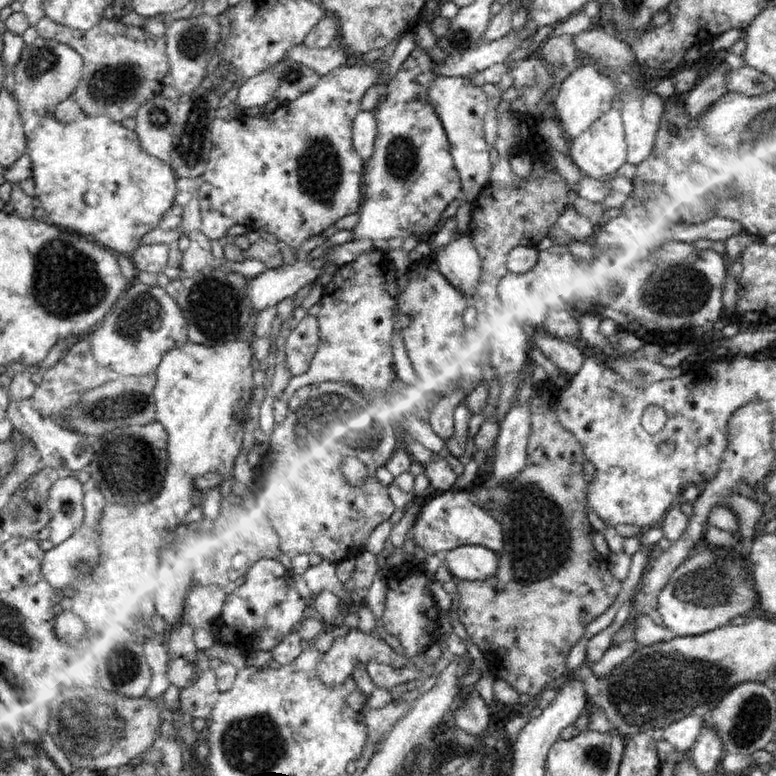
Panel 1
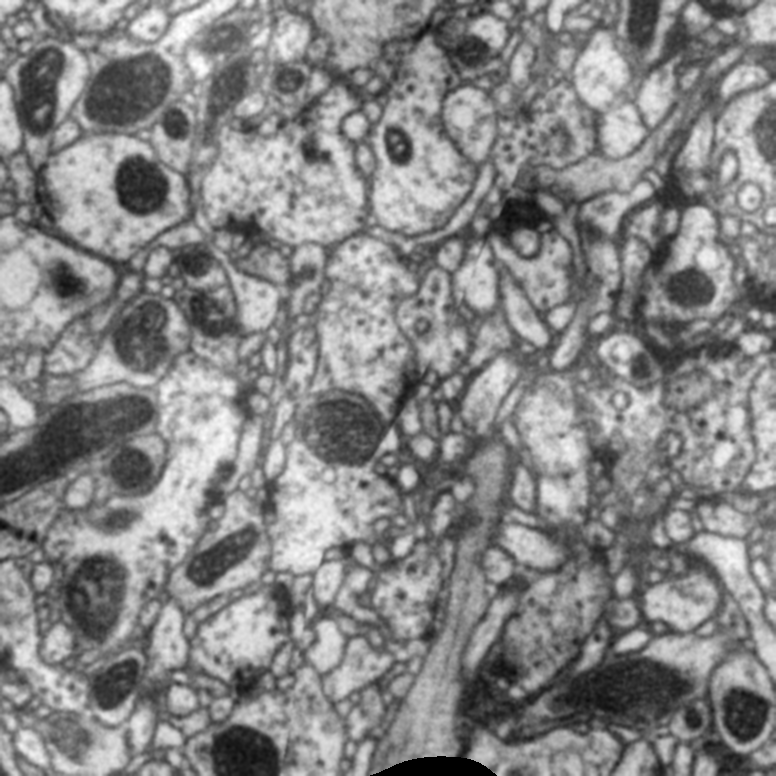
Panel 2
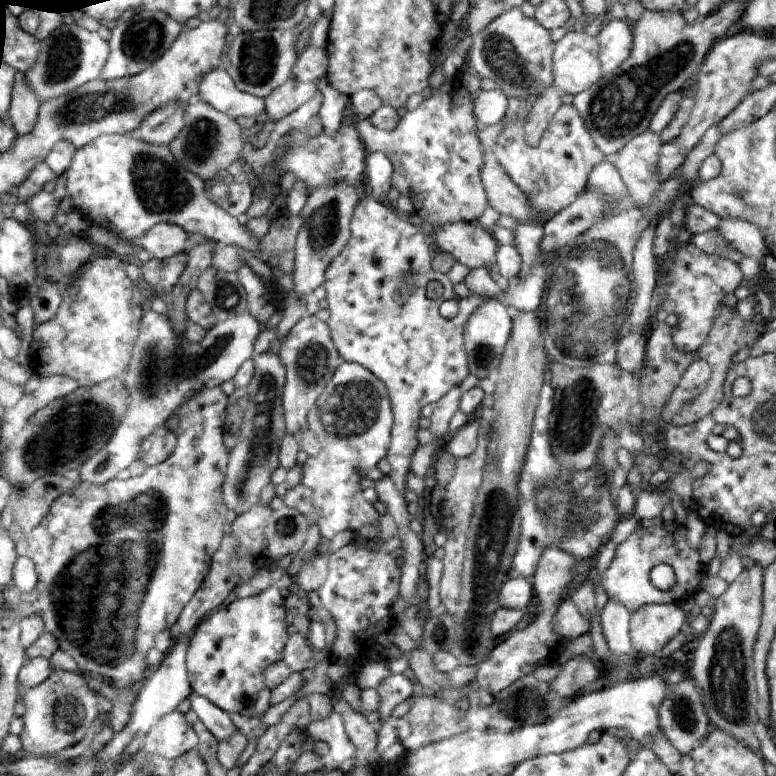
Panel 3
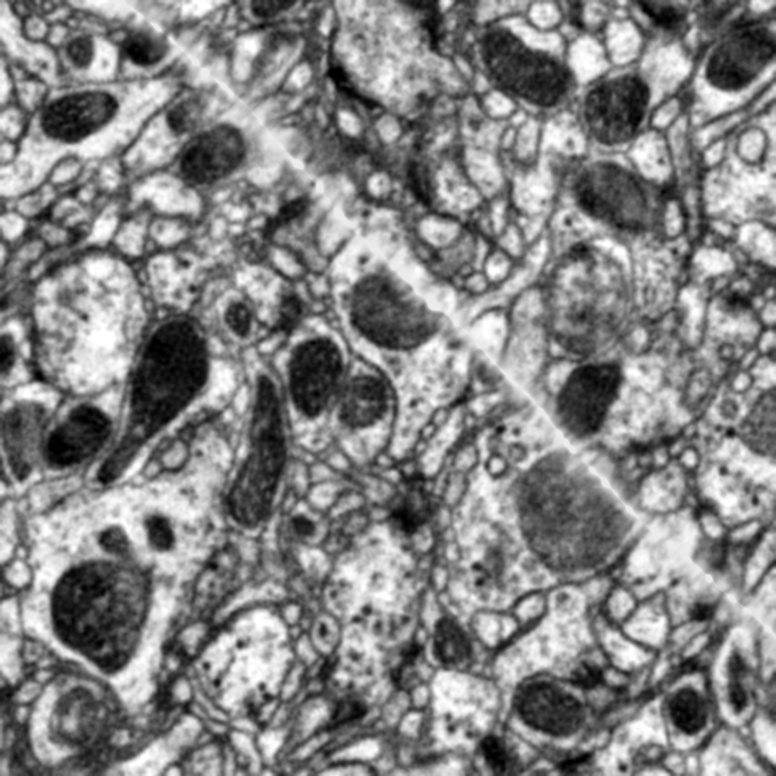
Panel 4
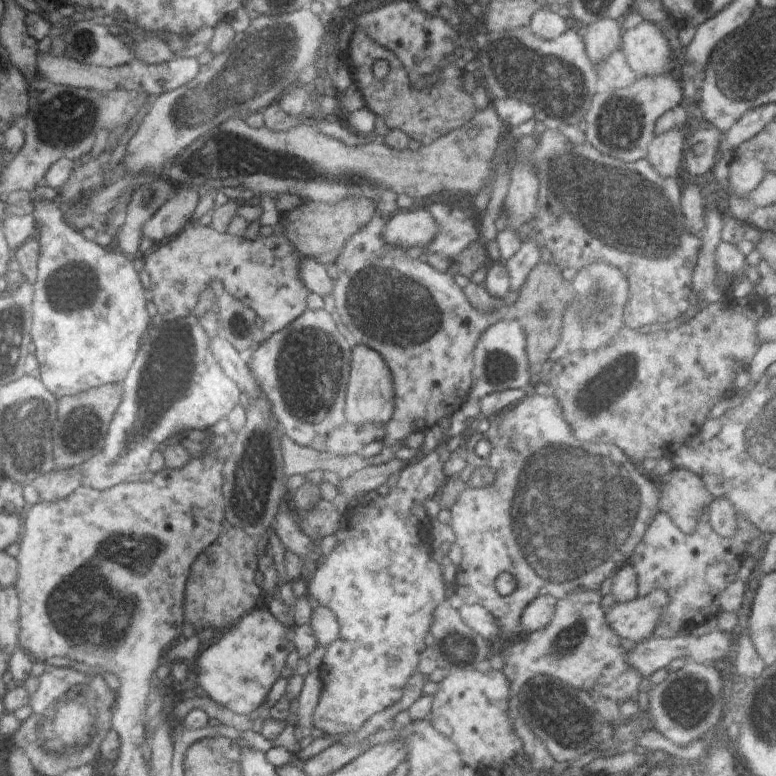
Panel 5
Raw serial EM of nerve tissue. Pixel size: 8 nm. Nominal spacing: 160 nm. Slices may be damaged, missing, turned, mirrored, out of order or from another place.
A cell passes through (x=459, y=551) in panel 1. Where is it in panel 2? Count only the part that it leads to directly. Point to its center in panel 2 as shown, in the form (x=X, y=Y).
(x=499, y=568)

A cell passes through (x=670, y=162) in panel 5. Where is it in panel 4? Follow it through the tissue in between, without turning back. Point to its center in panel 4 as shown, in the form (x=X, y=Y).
(x=650, y=153)

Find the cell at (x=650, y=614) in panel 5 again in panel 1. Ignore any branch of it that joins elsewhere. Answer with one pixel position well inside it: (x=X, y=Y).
(x=711, y=589)

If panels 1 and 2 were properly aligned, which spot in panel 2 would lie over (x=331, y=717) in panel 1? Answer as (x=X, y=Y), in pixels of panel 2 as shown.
(x=330, y=711)

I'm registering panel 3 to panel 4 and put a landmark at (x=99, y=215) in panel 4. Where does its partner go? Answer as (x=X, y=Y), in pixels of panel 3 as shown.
(x=95, y=211)

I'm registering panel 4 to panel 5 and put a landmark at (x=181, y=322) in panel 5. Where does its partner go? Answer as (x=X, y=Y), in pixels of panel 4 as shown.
(x=185, y=326)

